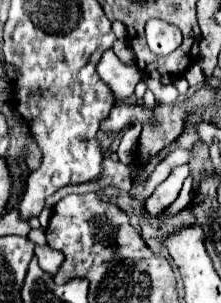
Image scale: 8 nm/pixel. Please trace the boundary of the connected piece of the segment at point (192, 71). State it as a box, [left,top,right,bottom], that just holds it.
[183,64,205,86]

